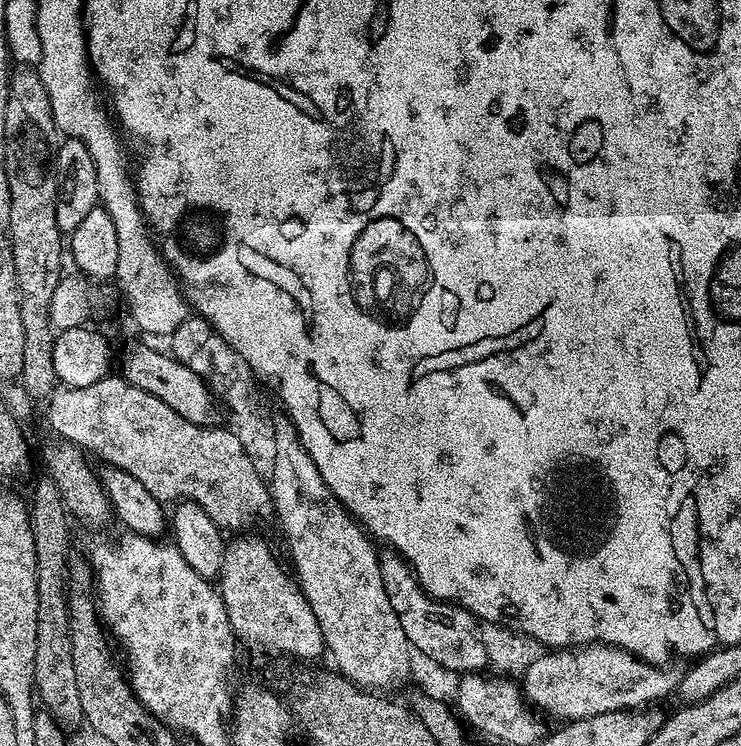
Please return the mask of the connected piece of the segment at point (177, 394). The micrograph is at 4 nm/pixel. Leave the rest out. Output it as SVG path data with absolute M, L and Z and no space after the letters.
M128 344L121 356L119 353L118 368L119 364L123 379L138 386L138 390L146 390L146 394L154 394L154 398L162 398L162 402L166 402L174 414L182 414L186 422L207 425L211 421L208 419L212 416L212 392L204 385L205 377L176 361L167 351L159 352L144 344Z

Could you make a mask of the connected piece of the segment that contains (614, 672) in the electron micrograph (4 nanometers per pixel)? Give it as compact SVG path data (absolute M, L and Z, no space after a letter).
M586 644L545 651L523 674L522 691L533 709L549 712L560 722L571 722L594 714L623 713L655 705L652 704L655 700L675 693L680 677L681 673L675 672L672 666L647 664L633 652L612 644Z

